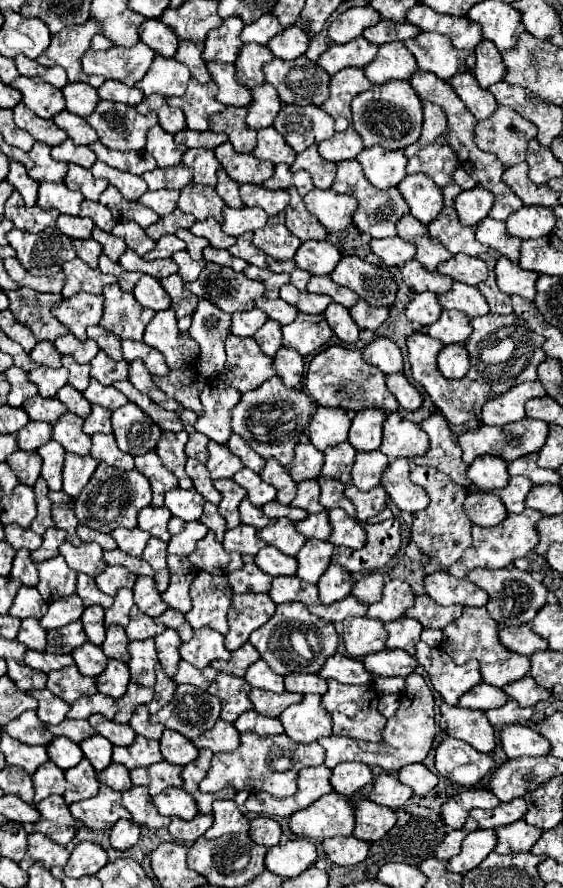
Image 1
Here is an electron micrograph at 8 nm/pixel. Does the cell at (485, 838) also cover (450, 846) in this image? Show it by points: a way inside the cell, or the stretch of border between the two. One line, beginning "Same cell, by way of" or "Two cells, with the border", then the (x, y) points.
Two cells, with the border (448, 862), (449, 859), (460, 853), (463, 839), (469, 833), (480, 828)

